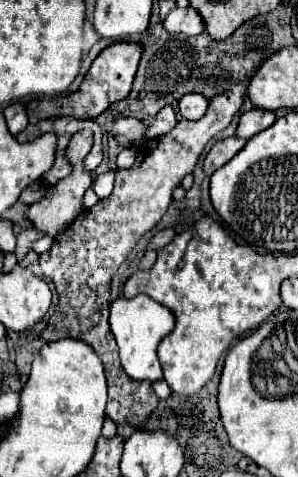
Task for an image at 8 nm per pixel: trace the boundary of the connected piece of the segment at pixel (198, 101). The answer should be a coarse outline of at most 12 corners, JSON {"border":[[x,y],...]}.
{"border":[[200,94],[182,96],[180,114],[200,120],[206,114],[208,100]]}

